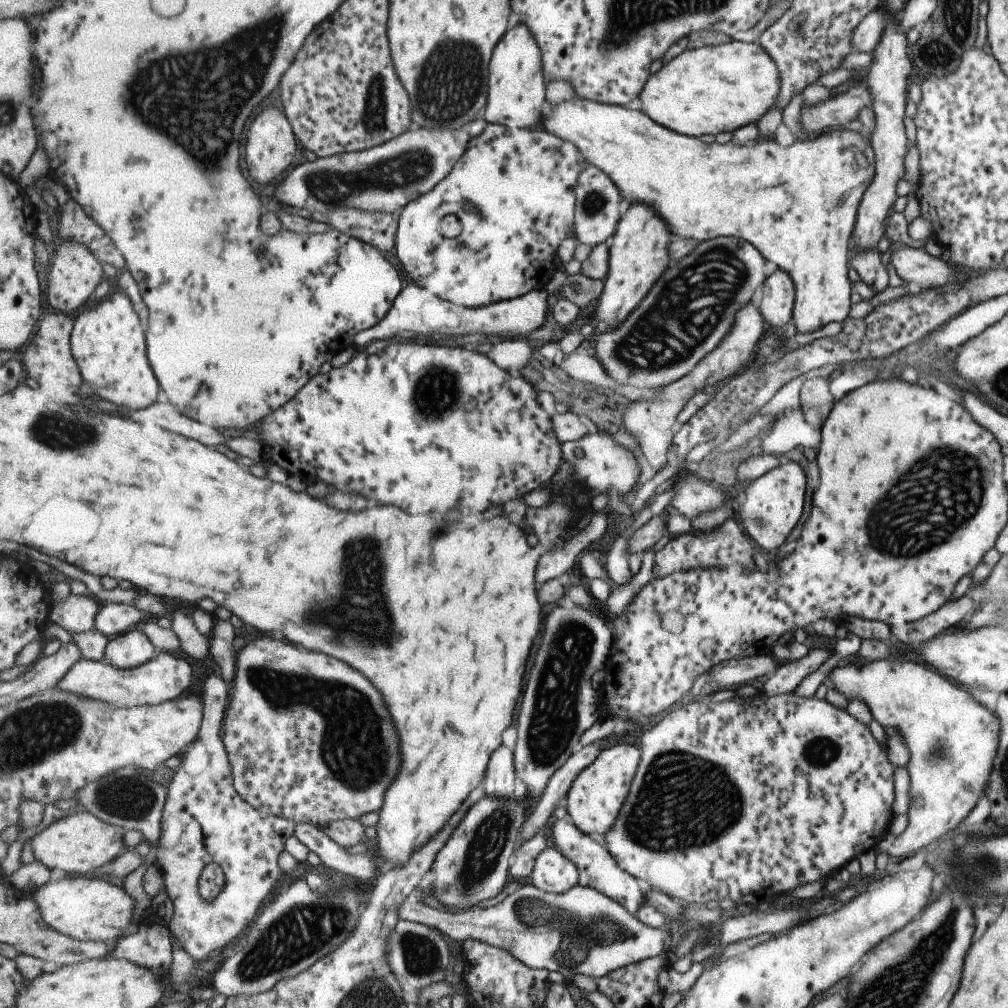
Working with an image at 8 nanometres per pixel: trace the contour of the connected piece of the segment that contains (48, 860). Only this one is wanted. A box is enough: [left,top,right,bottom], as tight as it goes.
[31,811,127,874]

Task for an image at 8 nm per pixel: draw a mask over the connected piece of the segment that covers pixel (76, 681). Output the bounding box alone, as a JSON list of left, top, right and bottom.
[58,652,193,708]

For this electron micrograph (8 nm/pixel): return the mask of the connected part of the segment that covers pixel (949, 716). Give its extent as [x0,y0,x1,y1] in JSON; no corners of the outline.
[829,660,999,859]

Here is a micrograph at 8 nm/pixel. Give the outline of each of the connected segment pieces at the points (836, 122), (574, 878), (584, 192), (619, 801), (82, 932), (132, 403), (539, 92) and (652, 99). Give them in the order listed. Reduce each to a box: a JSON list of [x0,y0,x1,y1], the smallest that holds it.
[[801,82,872,134],[532,846,580,894],[575,164,626,247],[566,743,641,836],[32,878,140,943],[71,291,161,411],[483,23,548,129],[639,41,780,136]]

